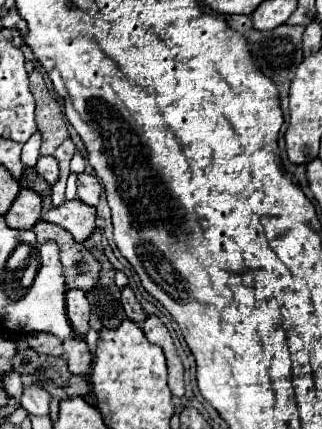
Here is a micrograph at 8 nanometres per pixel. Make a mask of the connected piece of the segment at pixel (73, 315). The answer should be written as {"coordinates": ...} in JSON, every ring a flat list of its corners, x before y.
{"coordinates":[[70,289,66,293,66,313,70,319,72,329,76,331,78,337,86,337,88,329,90,329,90,303,86,299,84,291,78,289]]}

